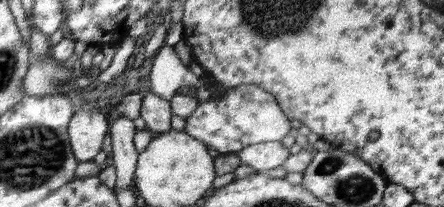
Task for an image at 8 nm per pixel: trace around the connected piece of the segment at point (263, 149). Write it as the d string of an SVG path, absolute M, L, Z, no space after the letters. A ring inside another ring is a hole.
M278 141L248 145L236 155L240 158L241 164L250 166L255 172L264 173L268 169L275 169L285 164L288 153L290 151Z

